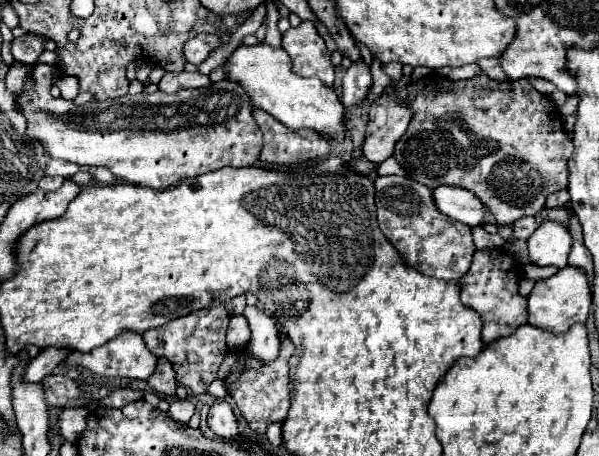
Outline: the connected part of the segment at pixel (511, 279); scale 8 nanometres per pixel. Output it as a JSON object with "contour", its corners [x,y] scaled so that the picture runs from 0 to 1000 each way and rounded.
{"contour":[[[798,546],[788,568],[785,594],[771,607],[771,643],[768,656],[781,673],[795,678],[805,695],[808,721],[805,721],[805,748],[808,757],[828,748],[831,739],[851,735],[865,713],[875,713],[881,704],[878,673],[881,660],[865,643],[865,616],[868,616],[868,590],[858,586],[855,594],[838,590],[838,581],[828,572],[828,546]]]}

